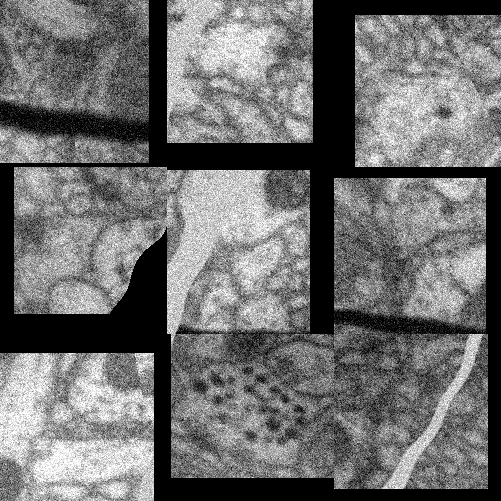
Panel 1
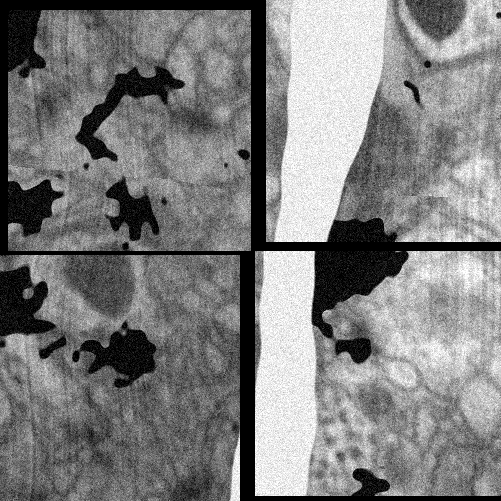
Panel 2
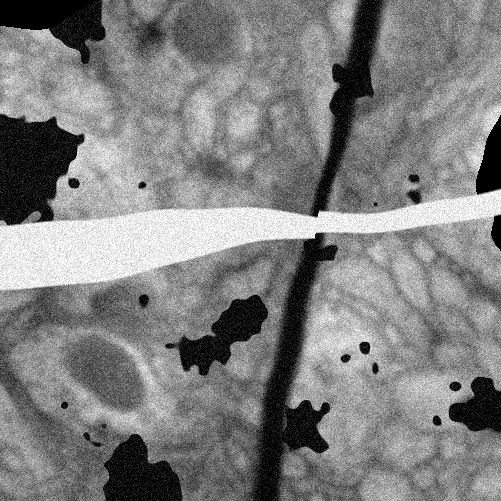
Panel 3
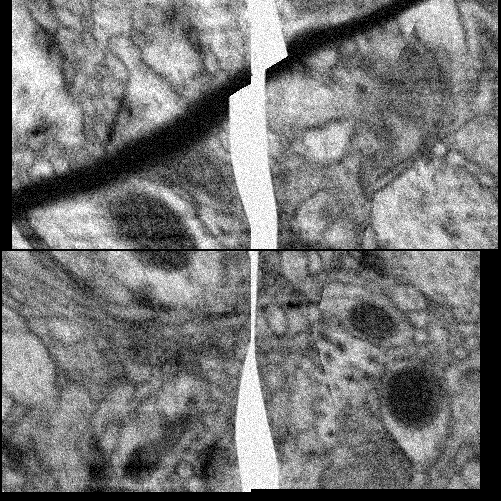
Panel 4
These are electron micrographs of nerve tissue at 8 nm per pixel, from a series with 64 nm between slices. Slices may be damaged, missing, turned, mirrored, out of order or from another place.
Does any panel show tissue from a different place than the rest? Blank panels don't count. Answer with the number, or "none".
none

